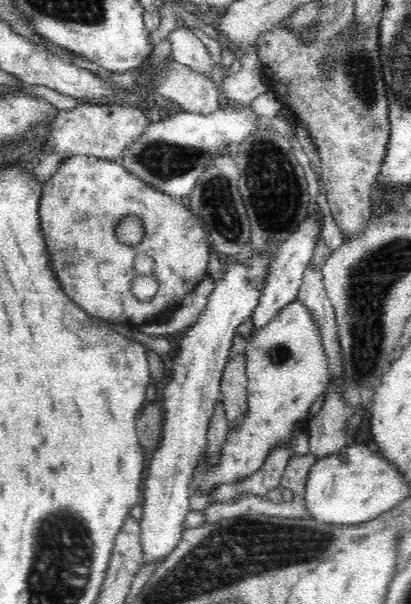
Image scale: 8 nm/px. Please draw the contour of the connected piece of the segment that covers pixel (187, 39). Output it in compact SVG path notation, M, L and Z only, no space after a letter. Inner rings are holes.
M177 25L167 38L171 45L171 54L176 61L189 66L195 72L210 76L211 56L192 29Z

